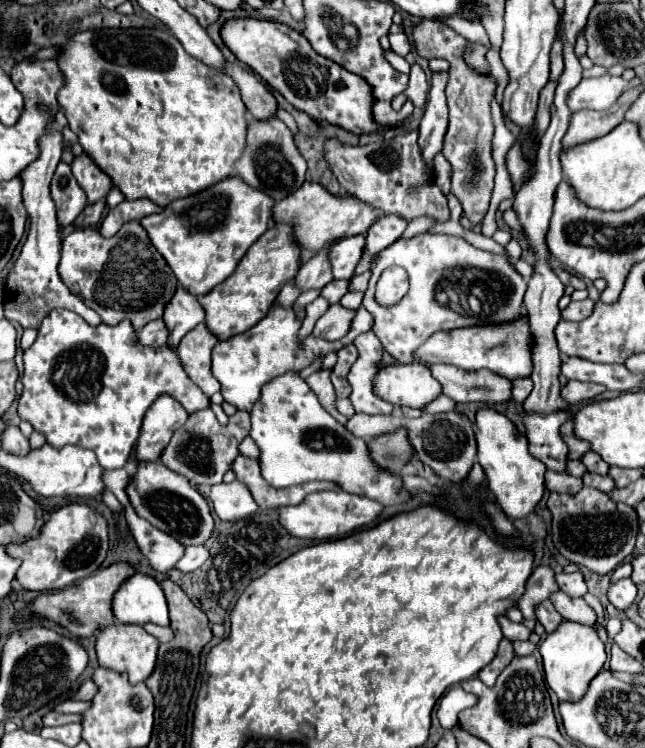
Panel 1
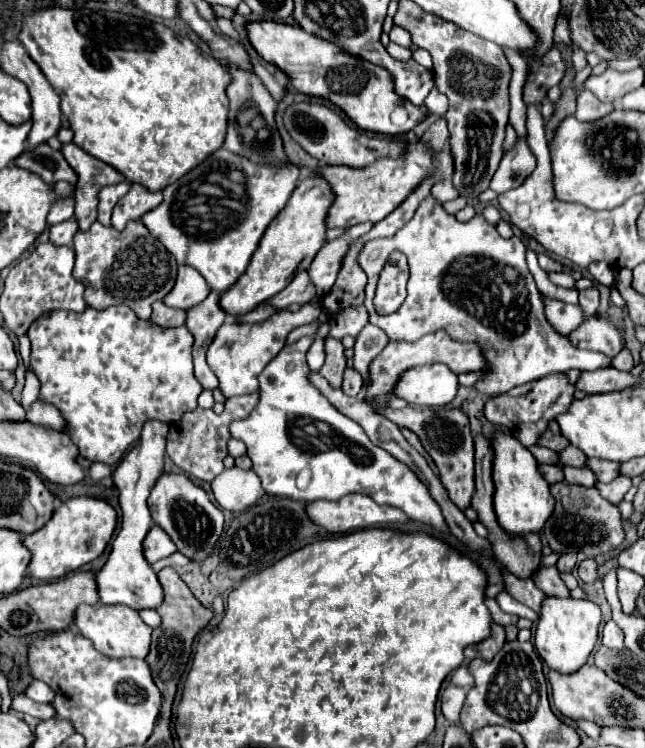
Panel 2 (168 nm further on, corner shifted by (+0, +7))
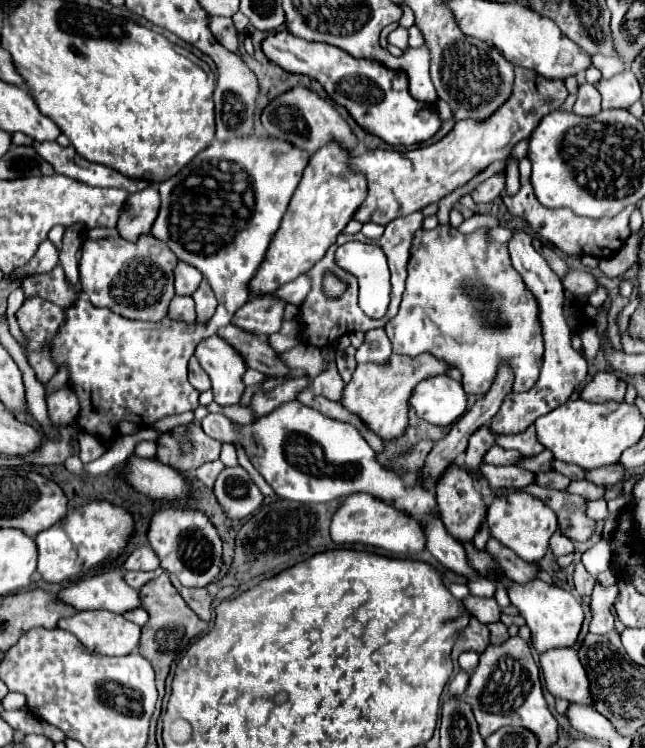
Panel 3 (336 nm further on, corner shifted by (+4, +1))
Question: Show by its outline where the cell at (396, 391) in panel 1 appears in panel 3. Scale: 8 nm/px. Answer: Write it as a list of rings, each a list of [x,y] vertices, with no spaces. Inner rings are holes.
[[[448,375],[430,377],[420,383],[410,399],[418,417],[432,425],[450,425],[466,411],[466,391]]]

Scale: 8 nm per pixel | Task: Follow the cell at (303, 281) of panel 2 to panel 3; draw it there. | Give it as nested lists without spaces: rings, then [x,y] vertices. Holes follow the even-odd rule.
[[[264,295],[252,297],[244,307],[240,307],[234,317],[232,325],[238,329],[252,333],[252,335],[272,335],[280,331],[280,323],[284,317],[284,301]]]

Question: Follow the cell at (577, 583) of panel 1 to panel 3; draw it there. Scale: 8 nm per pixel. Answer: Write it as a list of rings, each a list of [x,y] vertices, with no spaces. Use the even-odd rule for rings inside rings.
[[[556,531],[556,535],[550,539],[550,551],[560,557],[560,555],[568,555],[574,551],[574,543],[572,539],[568,539],[566,535],[560,535],[560,531]]]

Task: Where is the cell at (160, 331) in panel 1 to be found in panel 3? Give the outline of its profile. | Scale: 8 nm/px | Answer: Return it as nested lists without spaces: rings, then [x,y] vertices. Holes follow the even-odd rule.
[[[176,295],[170,303],[170,311],[168,311],[170,319],[176,321],[196,321],[196,309],[194,309],[194,301],[188,295]]]

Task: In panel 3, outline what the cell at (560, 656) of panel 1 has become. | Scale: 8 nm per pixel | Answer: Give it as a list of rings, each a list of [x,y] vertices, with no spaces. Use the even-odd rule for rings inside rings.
[[[532,579],[528,583],[510,583],[508,597],[510,597],[512,605],[524,617],[526,625],[530,627],[532,647],[538,653],[544,653],[554,647],[572,647],[574,645],[574,641],[580,633],[582,621],[584,621],[584,611],[568,589],[564,589],[560,585],[544,583],[542,579]]]

